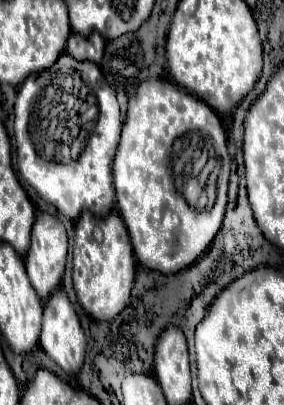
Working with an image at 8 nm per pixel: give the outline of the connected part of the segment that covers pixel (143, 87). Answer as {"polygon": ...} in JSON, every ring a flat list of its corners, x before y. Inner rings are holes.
{"polygon":[[152,77,140,83,136,95,128,103,128,121,122,127,122,139,114,157,114,185,118,213,128,227,134,253,144,267,156,267,160,273,174,273,198,257,212,243,224,217,224,197,218,193,218,201,204,211,196,211,176,191,168,157,174,141,188,133,200,131,210,137,214,149,226,149,226,133,212,107,202,99,194,99,174,81]]}

